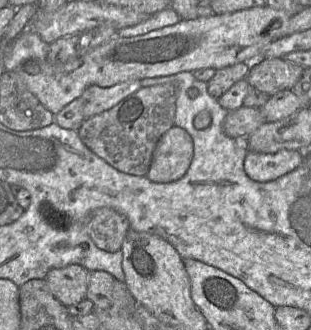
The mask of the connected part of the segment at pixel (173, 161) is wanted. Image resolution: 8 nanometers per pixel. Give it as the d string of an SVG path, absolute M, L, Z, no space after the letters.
M173 125L157 142L146 178L156 183L181 179L189 169L193 152L191 136Z

